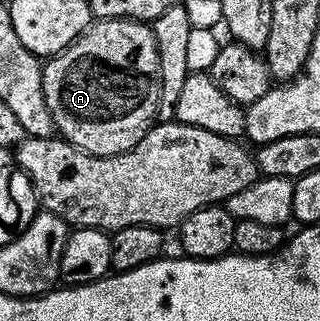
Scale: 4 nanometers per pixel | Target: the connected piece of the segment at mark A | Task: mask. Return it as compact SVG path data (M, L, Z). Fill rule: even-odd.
M98 20L91 23L90 27L78 39L72 41L64 51L57 56L49 57L42 69L42 85L44 86L44 102L48 102L48 110L52 114L55 133L69 144L75 144L93 156L115 156L121 152L132 150L140 138L155 123L158 115L158 95L160 94L160 58L156 54L156 38L153 27L141 20Z

